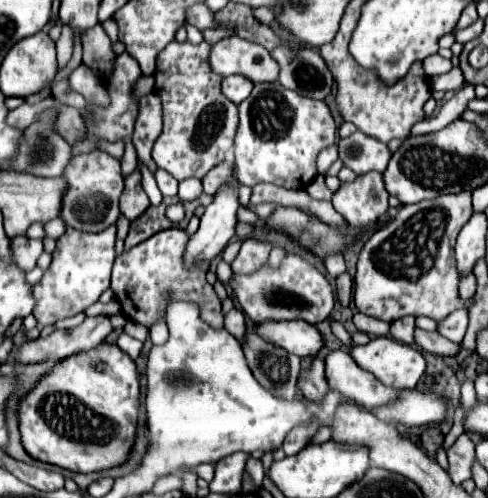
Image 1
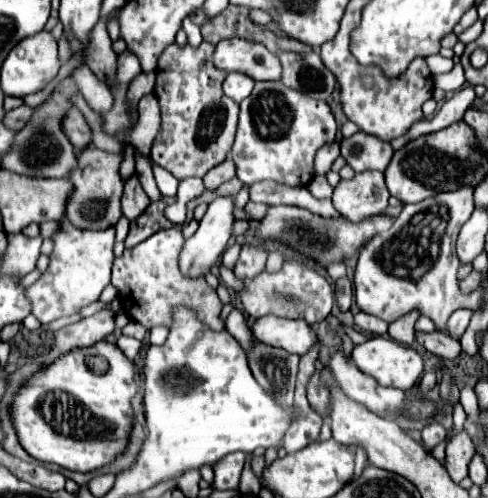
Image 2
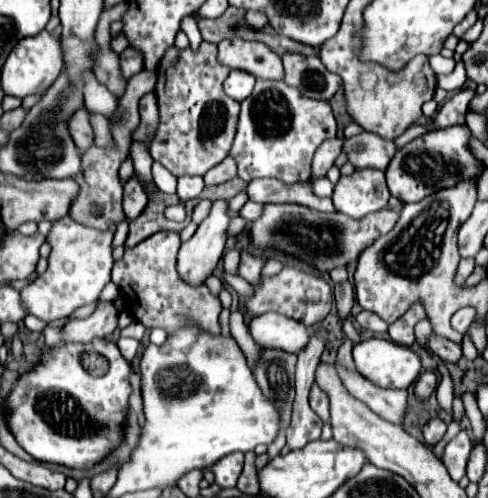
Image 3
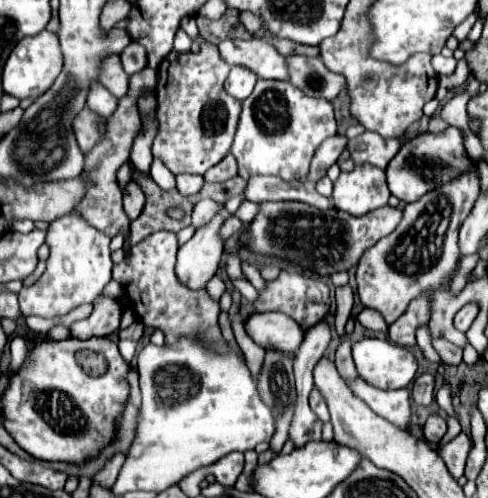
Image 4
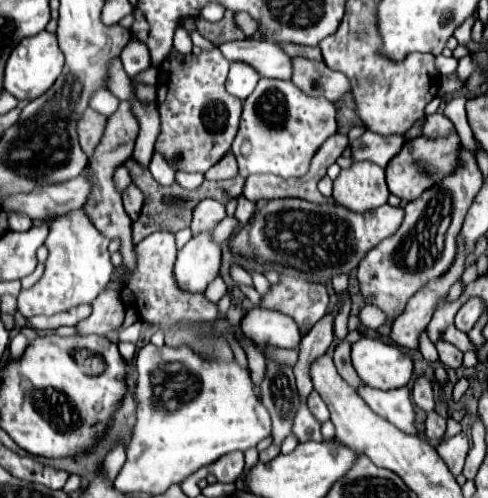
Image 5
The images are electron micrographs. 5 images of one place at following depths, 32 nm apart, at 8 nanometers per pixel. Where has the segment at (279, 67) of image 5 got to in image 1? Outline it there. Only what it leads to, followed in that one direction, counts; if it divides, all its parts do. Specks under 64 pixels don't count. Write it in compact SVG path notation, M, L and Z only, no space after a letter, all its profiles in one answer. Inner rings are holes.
M228 36L212 44L210 68L224 78L232 74L246 76L254 84L276 82L280 70L264 46L252 44L240 36Z

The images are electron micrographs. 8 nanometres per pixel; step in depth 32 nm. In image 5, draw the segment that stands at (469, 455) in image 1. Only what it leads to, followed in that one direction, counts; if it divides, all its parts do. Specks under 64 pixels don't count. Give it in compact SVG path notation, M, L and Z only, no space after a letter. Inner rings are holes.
M460 432L458 436L454 436L454 438L446 440L446 442L440 442L436 450L438 450L440 458L446 462L448 470L454 476L458 476L458 474L462 474L464 460L466 460L468 450L470 450L470 440L468 440L468 436L464 432Z

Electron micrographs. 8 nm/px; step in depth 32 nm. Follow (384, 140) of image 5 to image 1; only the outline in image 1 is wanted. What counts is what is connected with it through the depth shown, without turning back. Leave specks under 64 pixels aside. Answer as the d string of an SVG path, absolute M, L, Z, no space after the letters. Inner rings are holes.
M354 132L348 138L338 142L338 154L346 168L354 170L356 174L366 172L384 172L390 160L390 152L386 144L364 136L362 132Z

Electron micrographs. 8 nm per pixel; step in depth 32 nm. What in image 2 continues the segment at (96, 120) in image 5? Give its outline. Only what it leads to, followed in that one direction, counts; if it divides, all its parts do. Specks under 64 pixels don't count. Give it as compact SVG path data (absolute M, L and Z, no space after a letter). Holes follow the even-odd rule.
M70 108L64 118L62 118L62 130L64 134L68 136L68 140L78 146L78 148L84 148L84 144L90 144L92 140L92 132L90 132L90 126L86 124L84 116L80 114L78 108Z

